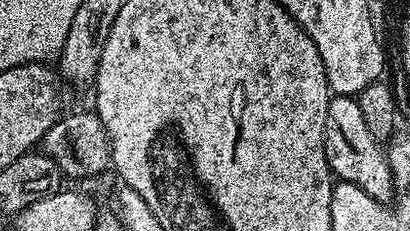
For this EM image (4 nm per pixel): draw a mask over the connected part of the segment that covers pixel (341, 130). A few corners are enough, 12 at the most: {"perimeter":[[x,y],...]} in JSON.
{"perimeter":[[331,96],[324,155],[339,182],[386,203],[394,176],[354,97]]}

